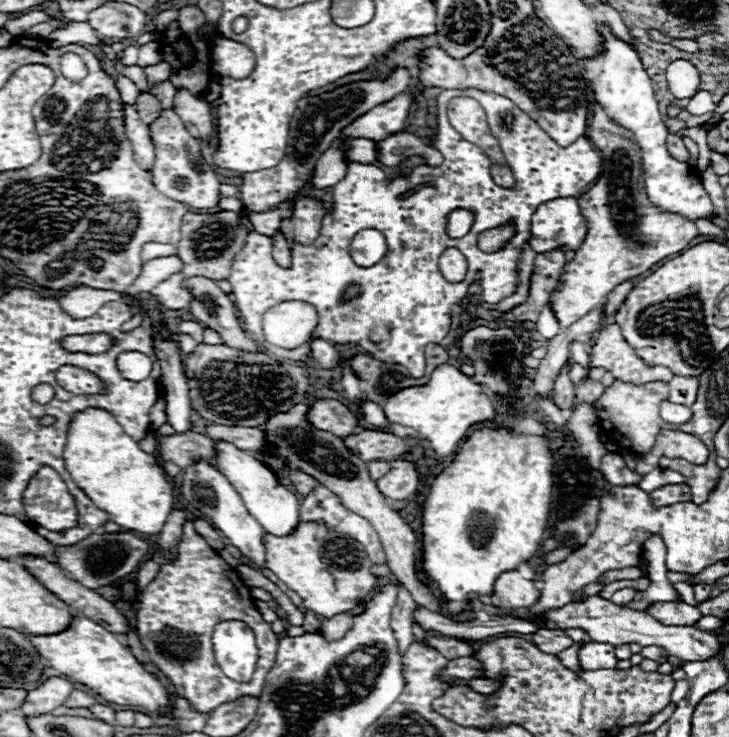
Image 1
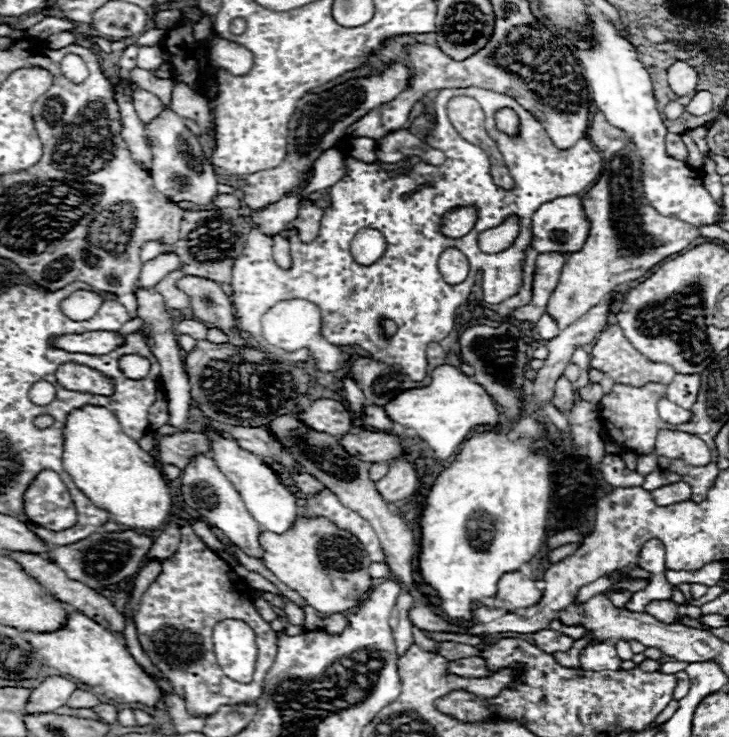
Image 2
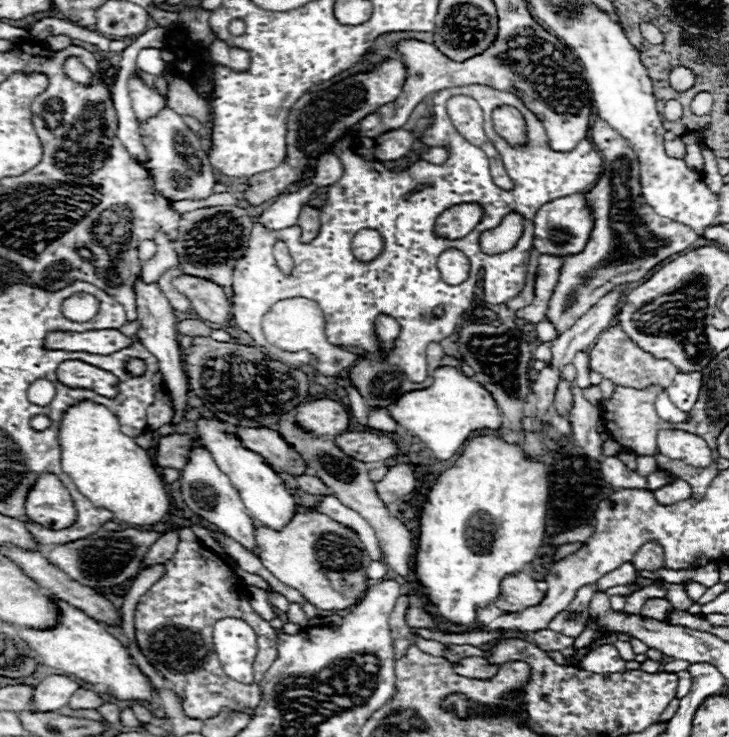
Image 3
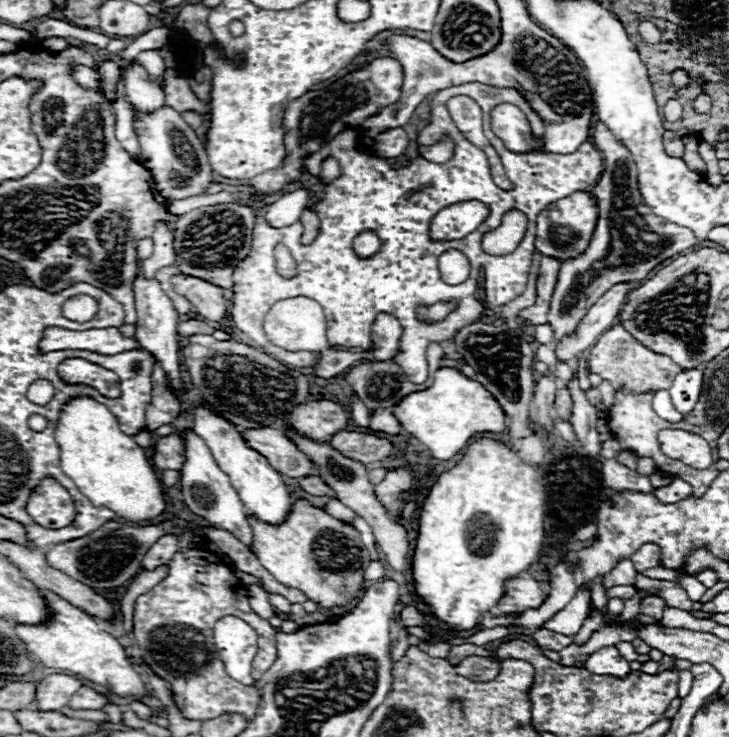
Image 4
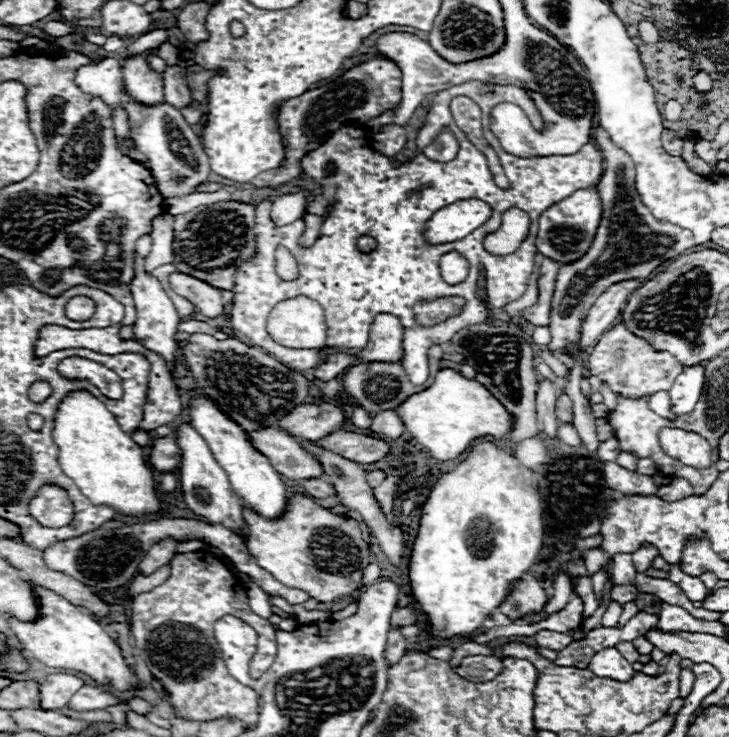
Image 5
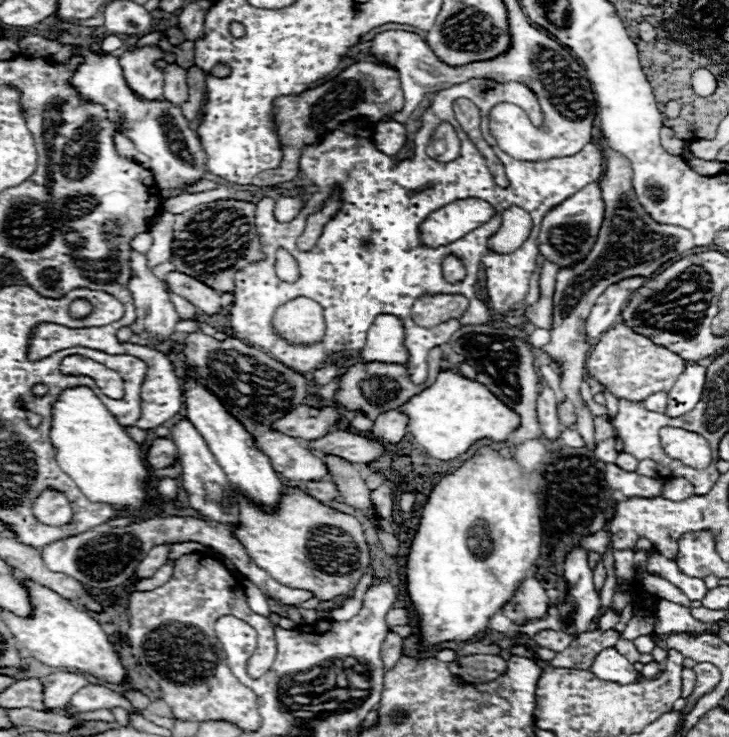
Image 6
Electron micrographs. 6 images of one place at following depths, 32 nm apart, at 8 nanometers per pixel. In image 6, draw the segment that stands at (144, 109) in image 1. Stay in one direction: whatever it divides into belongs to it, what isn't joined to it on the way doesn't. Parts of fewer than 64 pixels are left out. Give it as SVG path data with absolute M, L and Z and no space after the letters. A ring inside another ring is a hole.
M160 46L128 48L118 56L128 86L146 100L162 98L162 70L156 68L156 60L162 60L164 52Z

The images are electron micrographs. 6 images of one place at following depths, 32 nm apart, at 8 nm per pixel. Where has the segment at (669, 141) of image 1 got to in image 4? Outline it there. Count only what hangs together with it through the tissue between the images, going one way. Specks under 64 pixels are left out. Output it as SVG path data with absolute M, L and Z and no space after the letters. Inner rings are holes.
M666 130L666 132L662 134L662 142L664 142L664 148L666 148L666 152L668 152L670 156L682 158L682 154L684 154L684 144L682 144L682 140L680 140L672 130Z

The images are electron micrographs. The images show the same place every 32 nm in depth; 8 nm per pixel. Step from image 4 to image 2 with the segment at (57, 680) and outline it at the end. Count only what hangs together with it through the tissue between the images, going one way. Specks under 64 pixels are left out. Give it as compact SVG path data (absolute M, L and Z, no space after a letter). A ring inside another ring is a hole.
M48 676L38 688L32 690L26 714L46 714L54 712L68 702L72 692L76 690L76 682L64 676Z

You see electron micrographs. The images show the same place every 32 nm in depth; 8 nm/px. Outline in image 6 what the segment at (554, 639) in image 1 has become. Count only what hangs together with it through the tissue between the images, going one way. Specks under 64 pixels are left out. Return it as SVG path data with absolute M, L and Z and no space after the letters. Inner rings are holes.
M540 630L538 634L534 634L534 640L542 648L548 648L548 650L554 650L554 652L562 652L572 642L572 636L568 636L562 630Z

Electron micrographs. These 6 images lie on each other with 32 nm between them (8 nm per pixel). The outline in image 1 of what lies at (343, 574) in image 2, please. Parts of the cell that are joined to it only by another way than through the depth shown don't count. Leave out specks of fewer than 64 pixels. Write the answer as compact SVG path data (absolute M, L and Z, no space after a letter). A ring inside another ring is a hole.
M300 520L292 534L264 534L262 542L266 548L266 568L288 584L288 588L300 594L304 608L310 608L324 618L356 608L360 602L366 602L370 592L376 588L376 578L370 574L372 562L368 560L362 544L328 528L322 520Z

